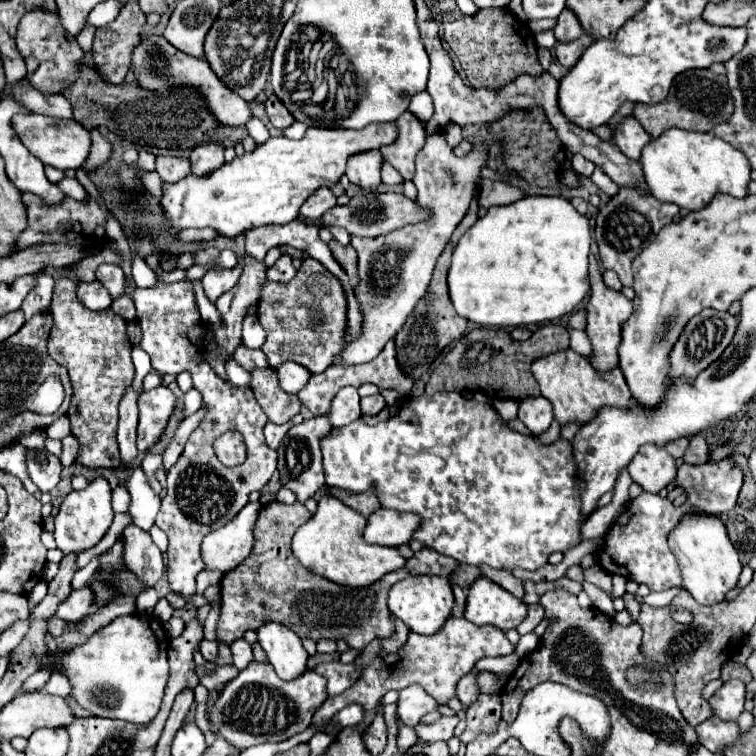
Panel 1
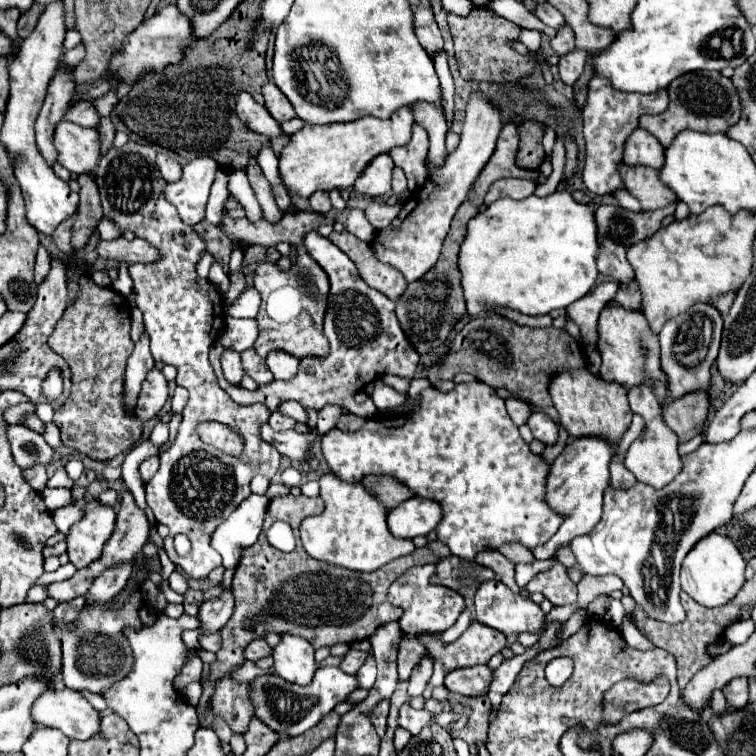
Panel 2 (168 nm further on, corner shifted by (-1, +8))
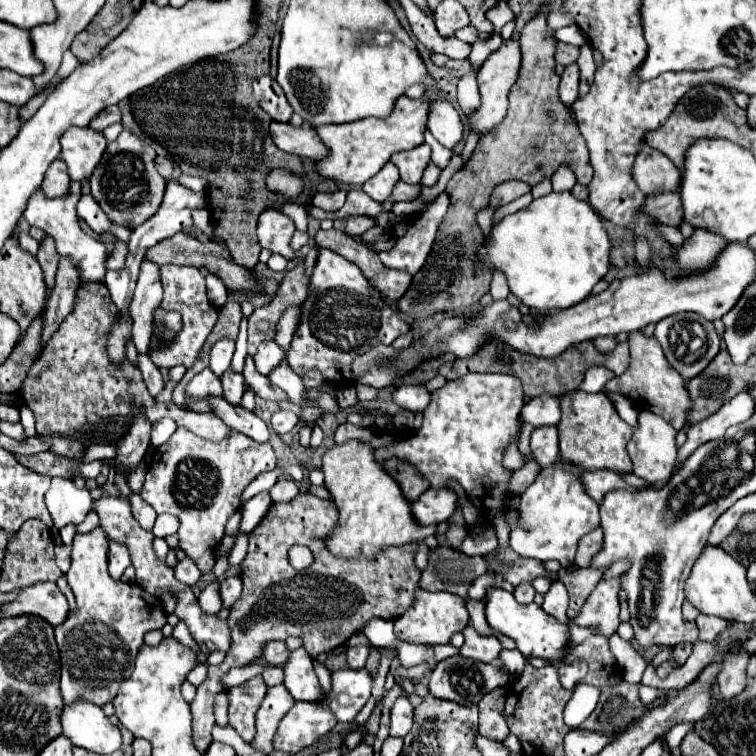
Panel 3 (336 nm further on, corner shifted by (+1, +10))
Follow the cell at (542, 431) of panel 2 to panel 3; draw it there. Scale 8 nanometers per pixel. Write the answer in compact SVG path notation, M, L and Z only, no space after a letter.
M554 426L536 428L530 446L532 446L534 460L542 470L554 466L558 460L558 430Z

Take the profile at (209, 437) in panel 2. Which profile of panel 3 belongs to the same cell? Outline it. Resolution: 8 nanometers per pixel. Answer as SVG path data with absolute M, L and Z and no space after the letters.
M88 284L88 286L80 286L80 294L76 294L76 306L72 310L72 314L68 314L68 318L64 318L64 322L60 324L58 332L54 334L54 338L48 342L48 346L42 350L42 354L38 356L38 360L32 364L32 368L28 370L28 376L26 376L26 382L22 384L18 396L20 400L24 402L24 406L28 406L32 412L34 412L34 418L36 418L36 432L38 436L68 436L72 440L86 440L88 436L82 436L82 434L76 434L76 430L88 422L100 422L100 420L106 420L110 416L116 416L116 422L106 430L114 430L114 428L120 428L124 418L132 412L136 414L138 410L144 410L148 420L150 422L156 422L164 416L172 418L178 426L184 426L188 428L190 432L194 432L196 436L200 438L206 438L206 440L224 440L228 434L230 434L230 428L224 426L224 422L216 416L212 416L210 412L186 412L182 410L180 406L176 406L174 402L172 404L158 404L156 398L152 398L148 394L148 388L144 386L144 380L142 380L142 374L136 366L132 366L128 360L122 362L120 366L112 366L108 362L108 356L106 356L106 338L108 338L108 332L110 332L110 326L114 322L114 316L116 316L116 306L112 304L110 296L108 296L108 290L104 284Z

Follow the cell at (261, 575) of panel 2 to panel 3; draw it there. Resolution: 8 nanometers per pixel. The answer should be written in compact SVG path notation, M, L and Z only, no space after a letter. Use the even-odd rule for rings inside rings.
M302 492L292 502L272 504L268 514L264 516L264 520L256 526L256 530L252 530L248 554L240 564L240 568L242 568L240 576L244 580L244 590L242 590L242 596L238 598L238 602L232 606L230 616L228 616L228 626L232 630L232 646L226 652L226 658L222 664L208 666L208 678L202 686L198 686L196 698L190 704L192 706L192 740L200 754L204 754L204 750L208 750L208 746L212 744L212 736L210 736L210 732L214 728L212 704L214 704L214 696L224 690L220 684L220 678L230 668L246 666L246 664L254 662L256 658L262 656L264 646L268 642L286 640L288 636L302 638L306 652L312 658L316 658L322 652L332 652L334 648L342 646L370 618L384 618L384 620L400 618L416 600L414 592L416 592L418 580L420 580L420 570L414 564L416 546L414 544L394 546L394 548L388 546L388 550L384 550L384 554L378 554L376 558L334 558L334 554L324 546L324 538L328 538L328 534L332 534L332 530L336 528L336 520L338 520L338 510L336 510L334 502L322 500L310 492ZM294 544L308 546L316 558L316 562L302 572L294 570L288 562L288 548Z

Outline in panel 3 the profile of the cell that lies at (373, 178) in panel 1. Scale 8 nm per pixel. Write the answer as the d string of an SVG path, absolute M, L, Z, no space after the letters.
M388 162L374 178L370 178L366 184L364 184L364 192L376 200L376 202L384 202L388 200L388 196L392 194L392 188L394 184L400 180L400 174L396 170L396 166L392 162Z

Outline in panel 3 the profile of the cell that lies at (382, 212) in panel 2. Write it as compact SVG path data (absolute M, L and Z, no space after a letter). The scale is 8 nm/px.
M350 216L350 218L346 220L344 232L346 232L348 236L360 236L360 234L364 234L368 228L372 228L372 226L374 226L374 220L368 218L368 216Z

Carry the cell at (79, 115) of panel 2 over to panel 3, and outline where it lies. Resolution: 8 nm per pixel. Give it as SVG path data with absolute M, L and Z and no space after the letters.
M108 106L108 108L104 108L104 110L90 122L90 128L102 132L106 126L110 126L110 124L114 124L114 122L120 122L120 120L122 120L120 108L118 108L118 106Z

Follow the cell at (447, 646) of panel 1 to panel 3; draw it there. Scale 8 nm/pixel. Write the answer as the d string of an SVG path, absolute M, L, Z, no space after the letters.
M468 626L466 642L460 654L472 660L480 660L480 662L494 662L500 650L502 650L502 644L494 636L480 636L476 630L472 630L472 626Z

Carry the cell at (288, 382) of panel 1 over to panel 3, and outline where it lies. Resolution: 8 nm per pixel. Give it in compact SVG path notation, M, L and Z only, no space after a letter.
M262 342L256 350L256 356L254 356L256 370L260 374L268 374L272 368L276 368L280 364L282 356L284 356L284 352L276 342Z

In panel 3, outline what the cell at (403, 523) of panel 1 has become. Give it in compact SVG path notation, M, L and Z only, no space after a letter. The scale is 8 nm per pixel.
M426 490L414 504L412 512L420 524L440 524L448 520L458 506L454 490Z

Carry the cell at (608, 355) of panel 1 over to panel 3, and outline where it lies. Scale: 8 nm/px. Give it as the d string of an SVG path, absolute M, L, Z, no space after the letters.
M632 332L628 338L628 344L630 344L632 366L622 376L612 378L606 390L628 396L640 410L654 412L666 418L676 430L682 430L686 426L688 412L692 408L692 398L688 394L684 378L680 378L680 374L676 374L676 370L668 366L668 360L664 358L664 352L656 342L656 338L646 338L642 332Z

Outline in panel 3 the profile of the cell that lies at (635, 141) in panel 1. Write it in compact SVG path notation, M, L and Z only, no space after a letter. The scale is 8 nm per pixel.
M644 144L634 162L634 180L646 196L654 196L658 192L676 192L680 188L680 170L670 158Z

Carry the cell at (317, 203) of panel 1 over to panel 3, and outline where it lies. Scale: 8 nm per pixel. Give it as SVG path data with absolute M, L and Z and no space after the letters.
M344 188L336 190L336 192L318 192L318 194L314 194L312 204L326 210L326 212L336 212L336 210L340 210L344 206L346 194L348 192Z

